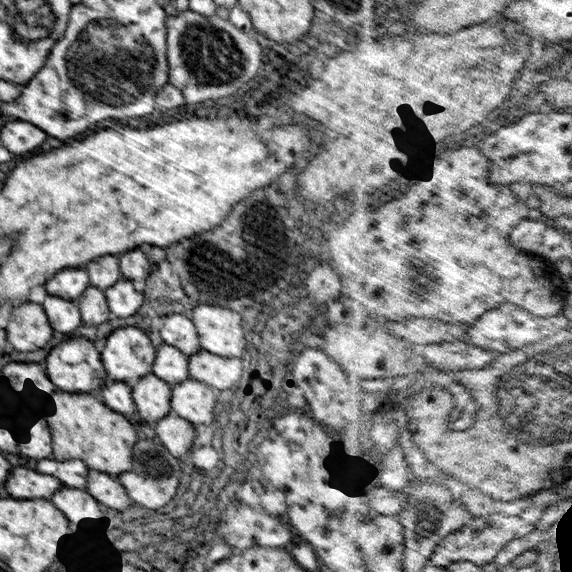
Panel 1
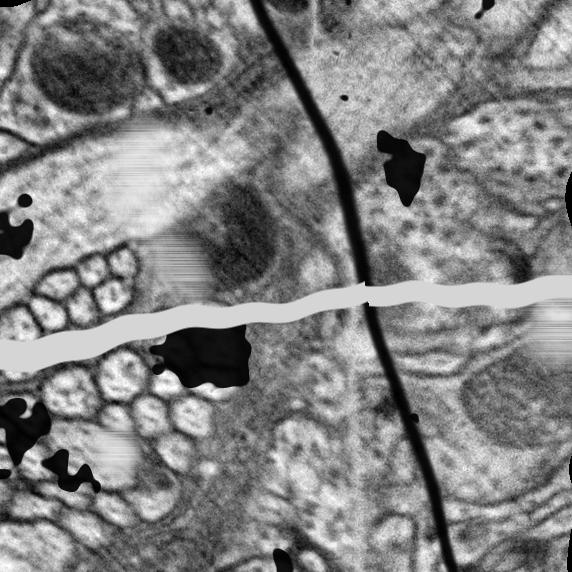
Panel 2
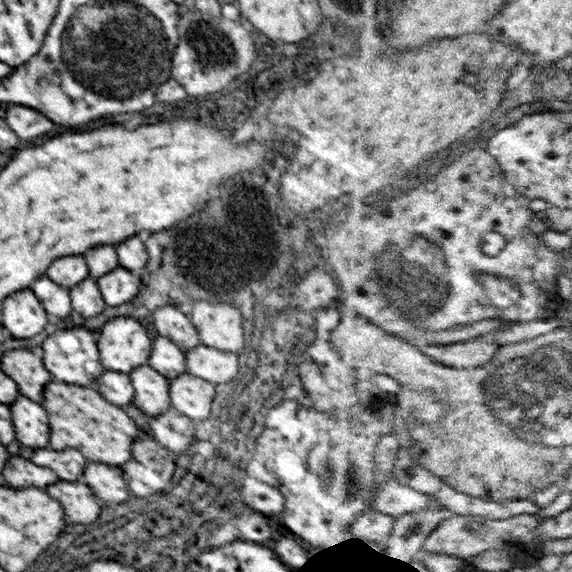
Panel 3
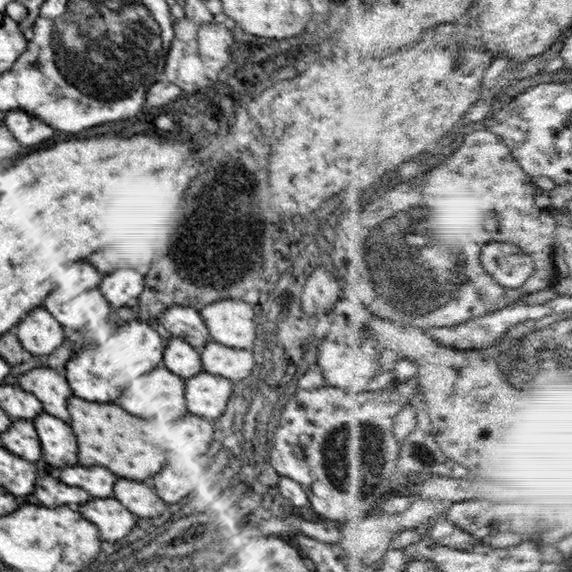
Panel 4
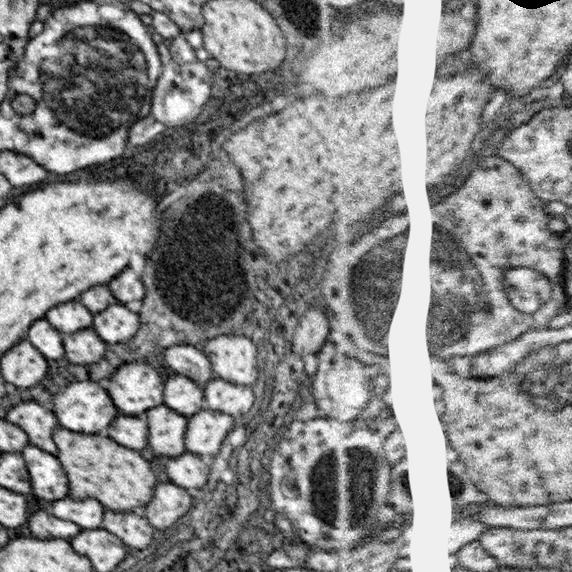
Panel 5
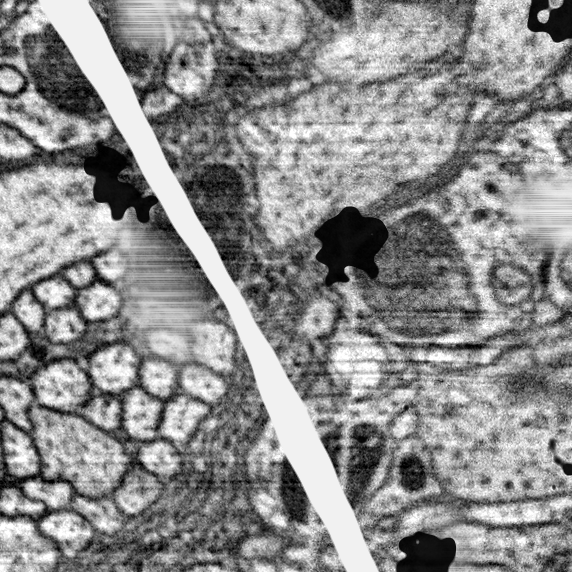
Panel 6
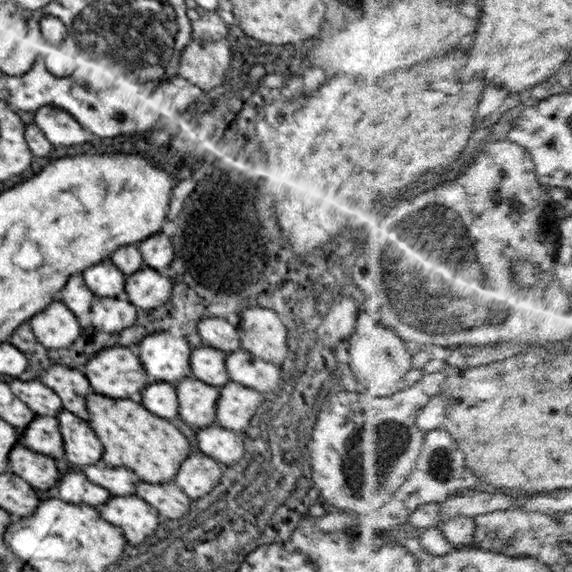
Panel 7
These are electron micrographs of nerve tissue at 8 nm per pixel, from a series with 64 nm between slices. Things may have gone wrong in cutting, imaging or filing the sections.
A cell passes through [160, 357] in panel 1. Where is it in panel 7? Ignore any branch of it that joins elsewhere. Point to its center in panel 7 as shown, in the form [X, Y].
[207, 364]

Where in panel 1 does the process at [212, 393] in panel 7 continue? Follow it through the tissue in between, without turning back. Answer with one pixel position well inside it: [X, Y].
[153, 398]

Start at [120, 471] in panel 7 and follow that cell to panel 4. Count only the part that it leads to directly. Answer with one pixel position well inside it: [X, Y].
[96, 481]

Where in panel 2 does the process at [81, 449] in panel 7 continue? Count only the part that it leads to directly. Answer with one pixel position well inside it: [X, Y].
[36, 465]

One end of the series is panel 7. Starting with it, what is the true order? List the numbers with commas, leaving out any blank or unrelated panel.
7, 6, 5, 4, 3, 2, 1

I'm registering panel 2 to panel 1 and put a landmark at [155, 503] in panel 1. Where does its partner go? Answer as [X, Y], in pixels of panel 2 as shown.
[154, 516]

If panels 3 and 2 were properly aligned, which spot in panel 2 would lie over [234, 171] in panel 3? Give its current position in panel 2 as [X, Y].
[219, 172]

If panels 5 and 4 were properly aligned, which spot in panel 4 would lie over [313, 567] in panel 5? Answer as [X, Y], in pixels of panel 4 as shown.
[323, 535]

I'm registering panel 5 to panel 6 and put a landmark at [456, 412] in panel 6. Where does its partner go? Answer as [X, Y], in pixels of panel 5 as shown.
[486, 422]

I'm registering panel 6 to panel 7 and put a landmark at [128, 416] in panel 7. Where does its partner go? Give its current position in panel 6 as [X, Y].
[74, 431]

